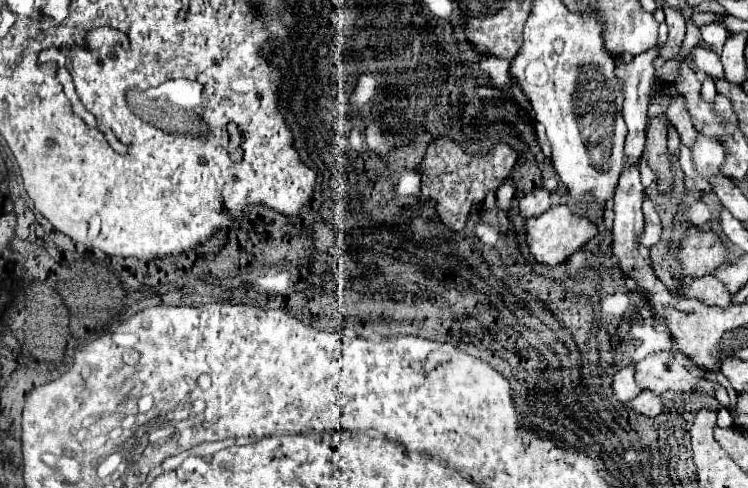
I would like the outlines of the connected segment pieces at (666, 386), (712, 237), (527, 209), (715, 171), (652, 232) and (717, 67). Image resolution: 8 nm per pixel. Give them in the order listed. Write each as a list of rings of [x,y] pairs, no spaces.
[[[655,351],[637,363],[635,373],[641,389],[651,389],[657,395],[669,391],[695,391],[695,377],[689,375],[687,367],[679,363],[671,351]]]
[[[697,227],[685,233],[679,247],[679,263],[685,275],[709,275],[719,265],[727,263],[729,247],[713,231],[701,231]]]
[[[539,187],[531,193],[527,193],[521,201],[519,201],[519,207],[521,207],[521,213],[523,217],[533,217],[533,215],[541,215],[543,211],[547,211],[551,207],[551,191],[547,191],[545,187]]]
[[[697,131],[695,143],[691,147],[691,159],[695,165],[695,171],[701,175],[705,183],[711,183],[713,177],[721,177],[721,165],[725,163],[727,149],[723,141],[717,141],[717,137],[705,137],[701,131]]]
[[[645,197],[645,201],[643,201],[643,213],[645,213],[645,233],[641,237],[641,245],[653,247],[661,239],[661,219],[649,197]]]
[[[695,47],[693,49],[693,61],[695,61],[695,65],[701,73],[707,73],[715,79],[725,79],[723,77],[723,67],[721,67],[721,61],[719,61],[717,53],[711,53],[705,47]]]

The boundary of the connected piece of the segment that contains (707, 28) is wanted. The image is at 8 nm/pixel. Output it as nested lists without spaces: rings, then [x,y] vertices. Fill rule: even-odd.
[[[711,23],[711,25],[703,25],[701,27],[701,35],[703,35],[703,41],[707,45],[717,47],[717,53],[721,53],[721,47],[723,47],[725,39],[729,37],[729,31],[719,23]]]

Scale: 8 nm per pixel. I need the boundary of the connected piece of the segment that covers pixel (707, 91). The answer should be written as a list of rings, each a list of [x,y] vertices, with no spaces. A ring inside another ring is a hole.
[[[705,77],[705,79],[703,79],[701,97],[703,97],[707,103],[713,103],[713,101],[715,101],[715,97],[717,97],[717,89],[715,89],[715,81],[713,81],[711,77]]]

